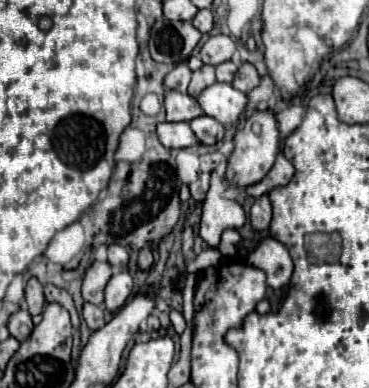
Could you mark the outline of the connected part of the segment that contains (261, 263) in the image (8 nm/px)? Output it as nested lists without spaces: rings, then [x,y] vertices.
[[[265,238],[257,250],[253,250],[247,258],[247,264],[255,264],[255,268],[267,274],[267,284],[271,288],[281,288],[289,284],[293,272],[293,260],[283,244],[273,238]]]

